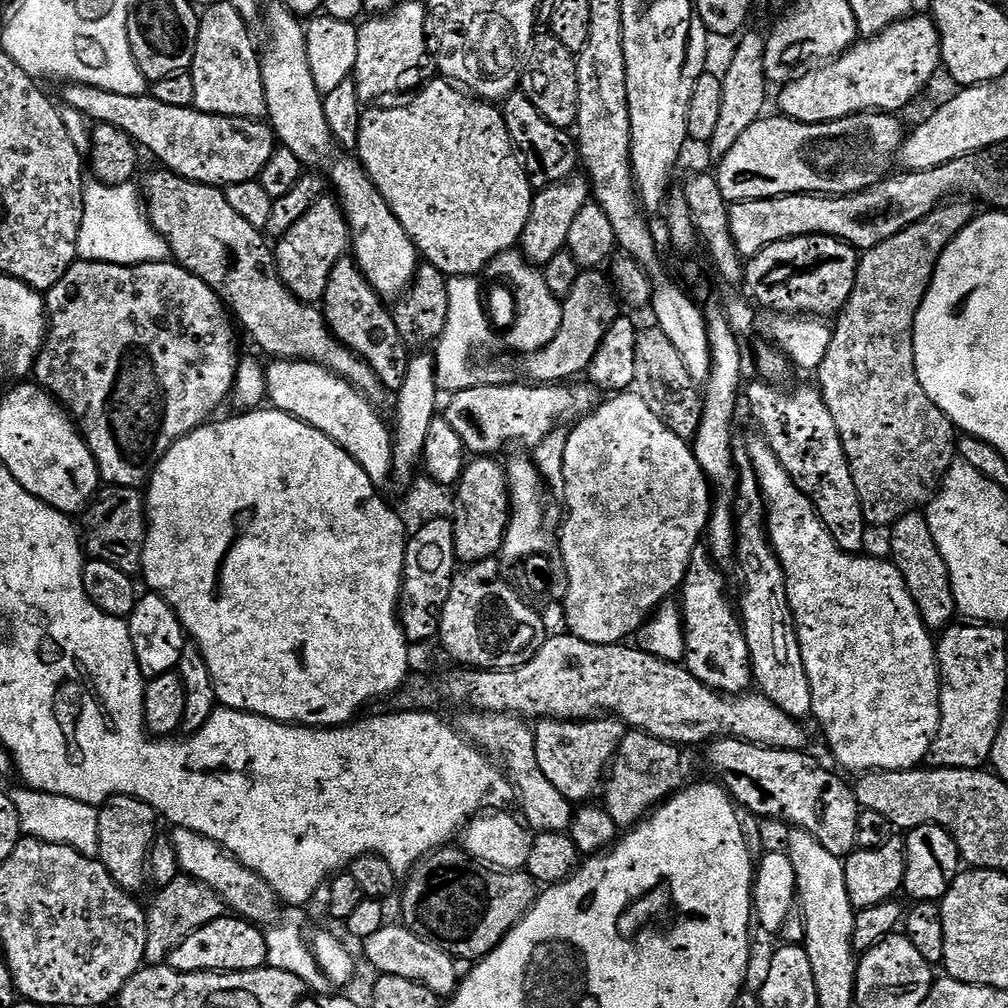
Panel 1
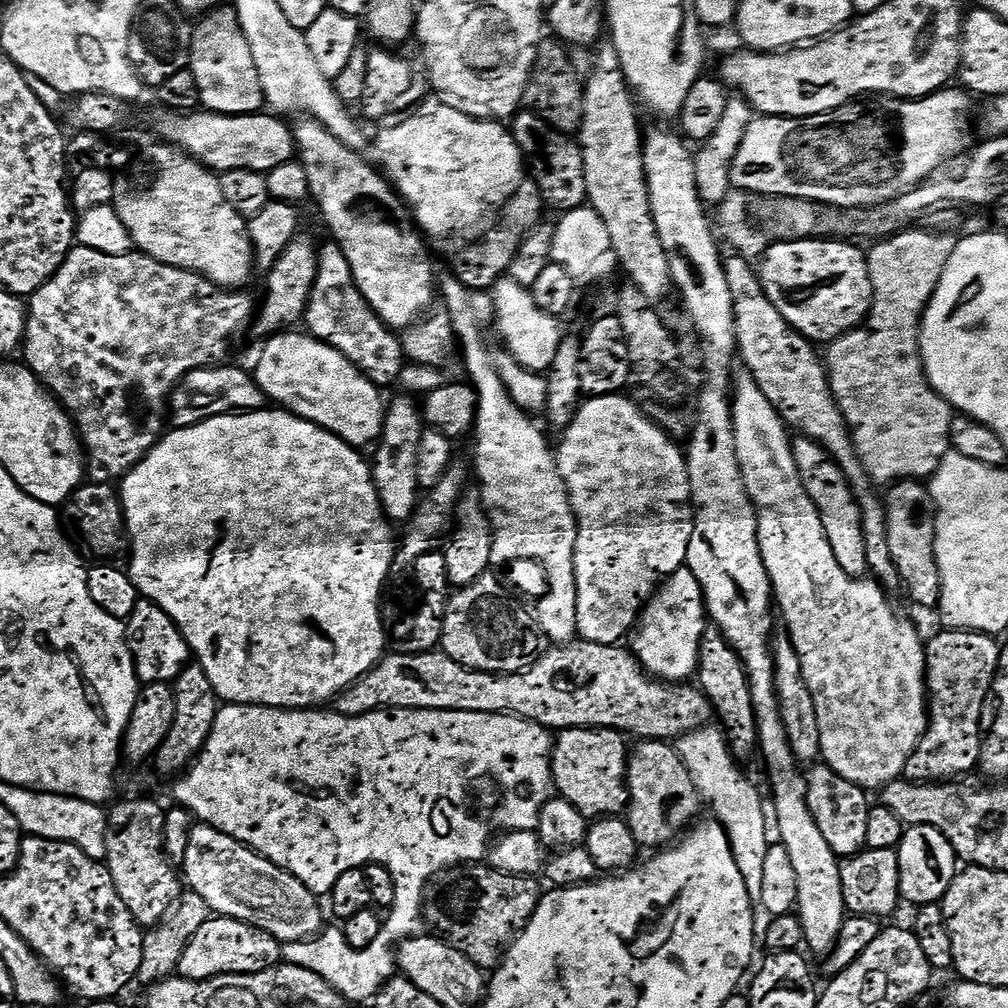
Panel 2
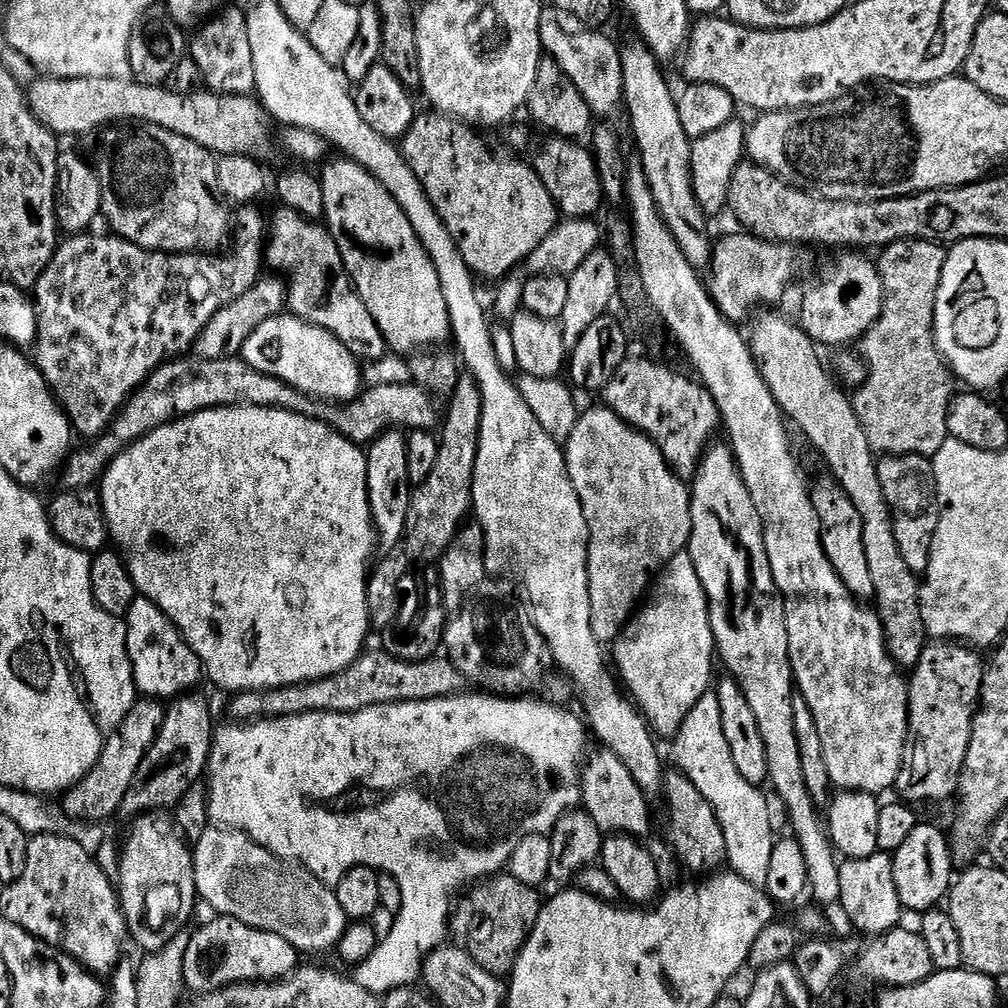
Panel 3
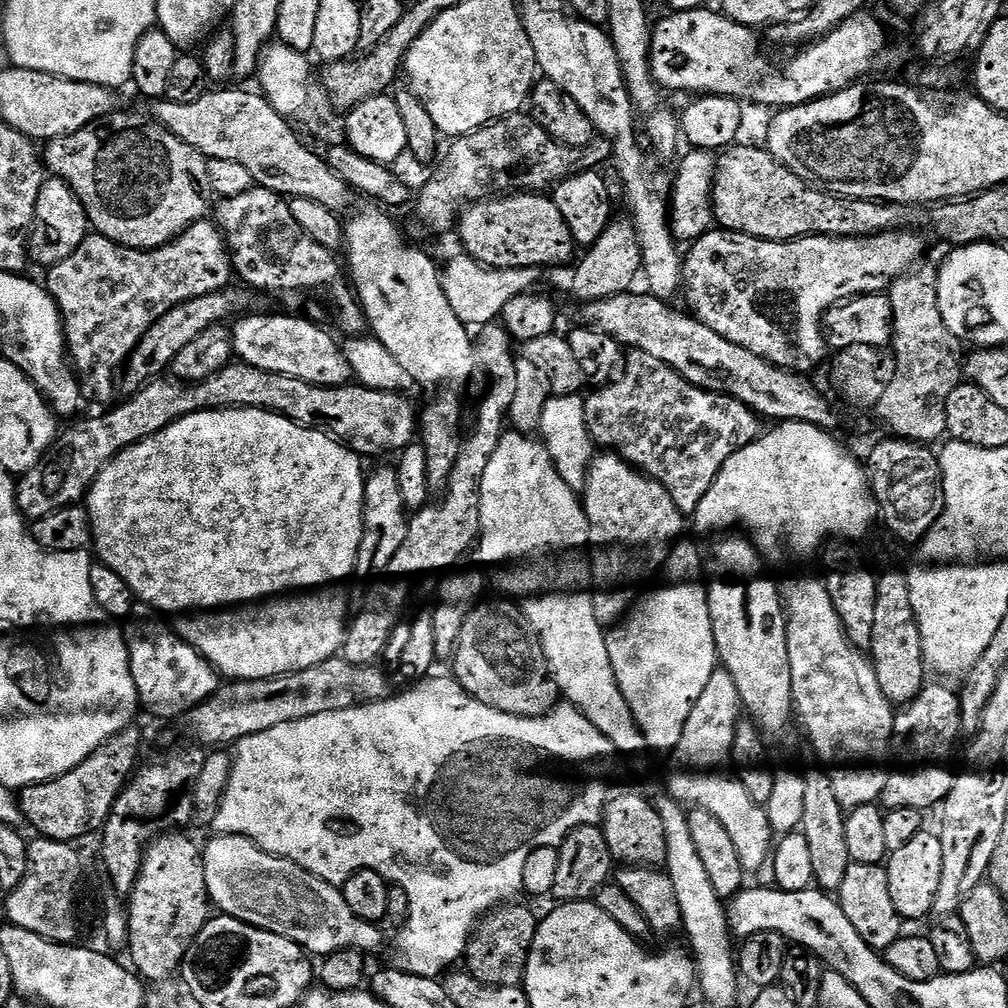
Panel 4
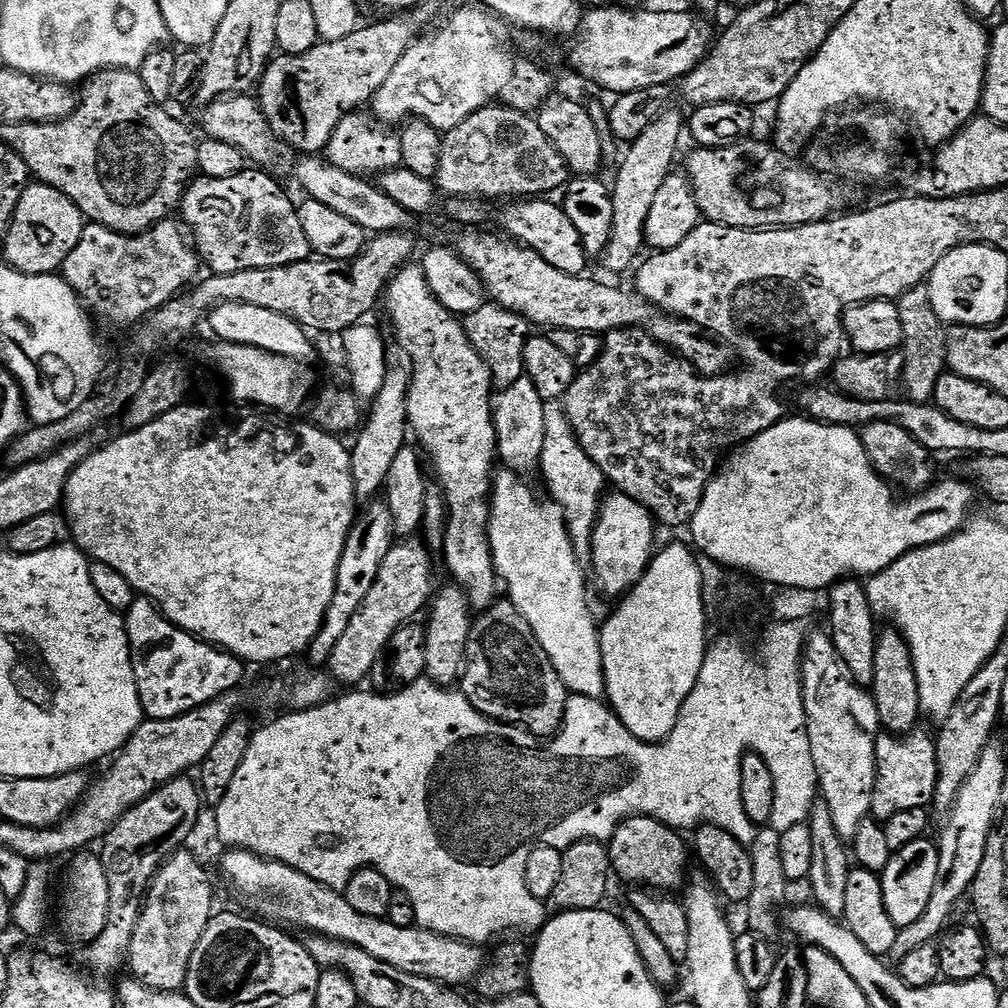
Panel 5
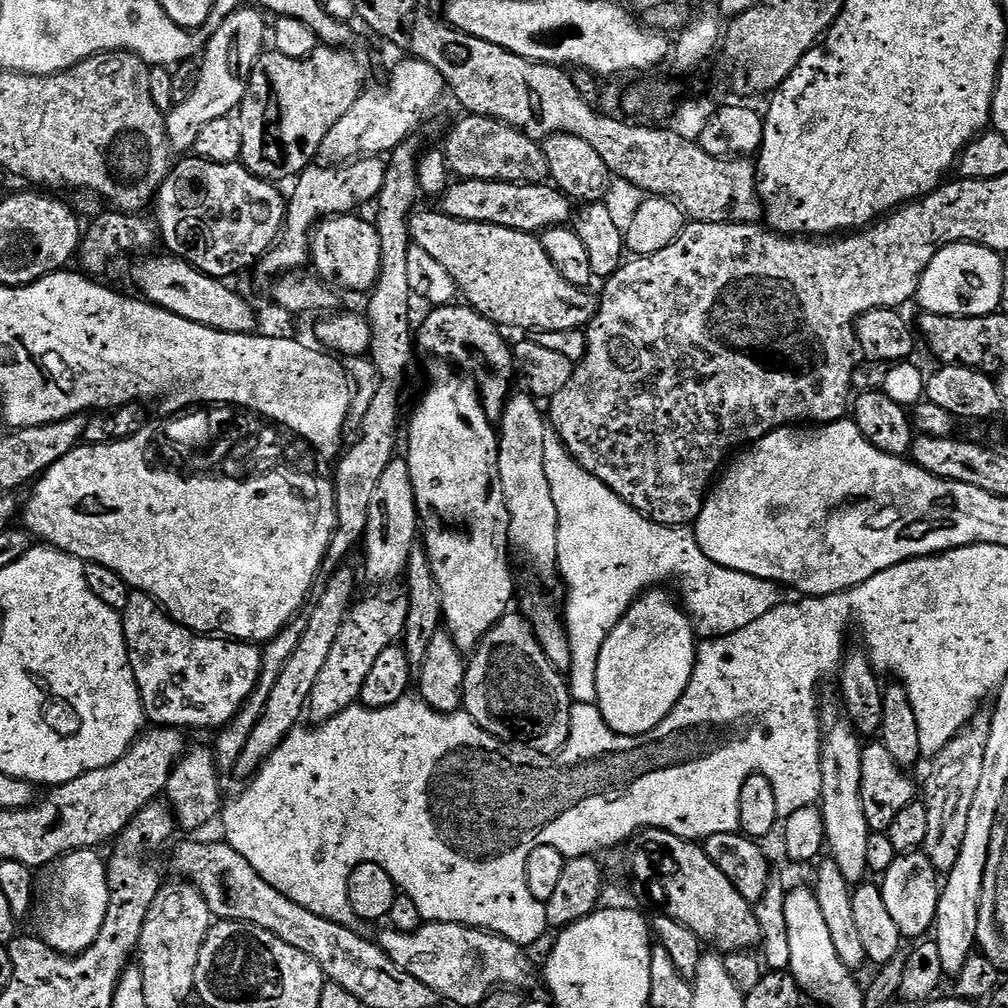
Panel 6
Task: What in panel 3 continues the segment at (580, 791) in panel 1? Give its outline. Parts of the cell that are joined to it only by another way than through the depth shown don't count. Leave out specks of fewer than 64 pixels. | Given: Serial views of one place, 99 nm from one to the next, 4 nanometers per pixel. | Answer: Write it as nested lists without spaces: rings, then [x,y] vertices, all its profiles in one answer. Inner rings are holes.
[[[605,747],[599,749],[583,761],[580,773],[580,799],[583,811],[600,827],[605,834],[644,838],[652,828],[652,816],[648,813],[649,797],[630,778],[626,766],[622,766],[618,756]]]

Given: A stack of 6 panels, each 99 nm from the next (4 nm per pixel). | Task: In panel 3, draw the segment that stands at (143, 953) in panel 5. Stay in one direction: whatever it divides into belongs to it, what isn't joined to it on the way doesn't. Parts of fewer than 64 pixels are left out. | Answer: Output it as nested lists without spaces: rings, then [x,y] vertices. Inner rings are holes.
[[[167,811],[145,812],[133,819],[131,824],[128,841],[124,840],[119,849],[118,895],[131,943],[136,943],[141,953],[151,954],[161,952],[179,932],[189,927],[188,919],[198,905],[193,849]]]

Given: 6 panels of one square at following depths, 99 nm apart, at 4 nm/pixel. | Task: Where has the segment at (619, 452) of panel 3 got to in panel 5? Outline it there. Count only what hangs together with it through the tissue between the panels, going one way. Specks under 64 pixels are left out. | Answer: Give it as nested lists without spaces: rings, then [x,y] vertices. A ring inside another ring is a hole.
[[[619,494],[605,495],[600,506],[600,516],[596,520],[596,529],[592,532],[590,561],[592,572],[606,595],[623,597],[644,576],[657,547],[656,528],[658,524],[652,513],[634,502],[634,498]]]

